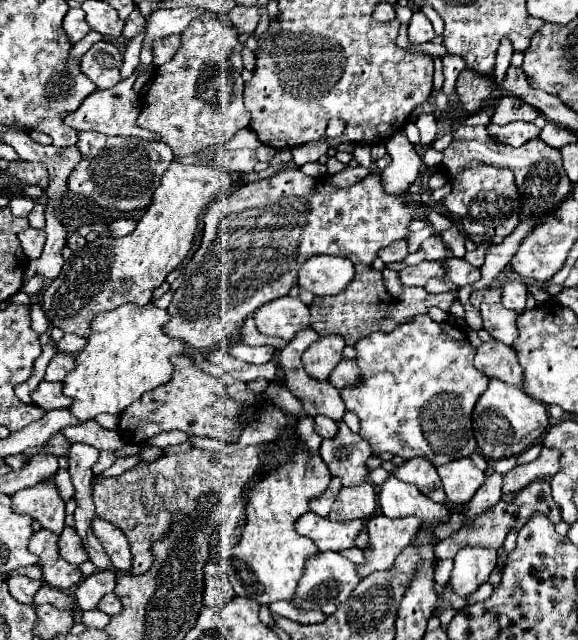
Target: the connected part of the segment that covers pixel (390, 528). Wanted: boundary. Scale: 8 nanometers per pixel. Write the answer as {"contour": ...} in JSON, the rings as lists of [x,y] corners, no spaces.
{"contour":[[[372,516],[366,524],[366,530],[370,534],[370,546],[364,548],[366,564],[360,564],[360,578],[378,572],[388,570],[396,556],[412,542],[420,528],[422,520],[416,516],[408,518],[388,518],[388,516]]]}

